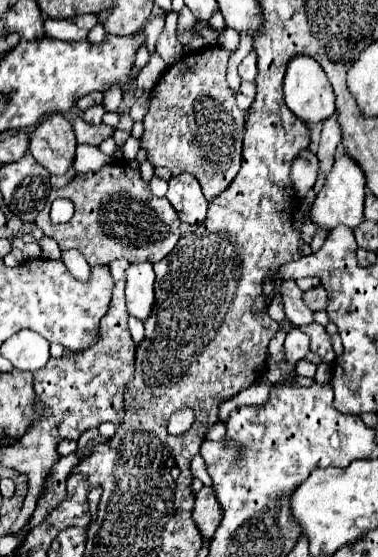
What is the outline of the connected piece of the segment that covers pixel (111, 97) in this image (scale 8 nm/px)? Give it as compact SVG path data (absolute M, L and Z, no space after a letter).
M115 85L104 93L102 103L105 105L105 110L107 112L116 112L122 99L122 91L119 86Z

